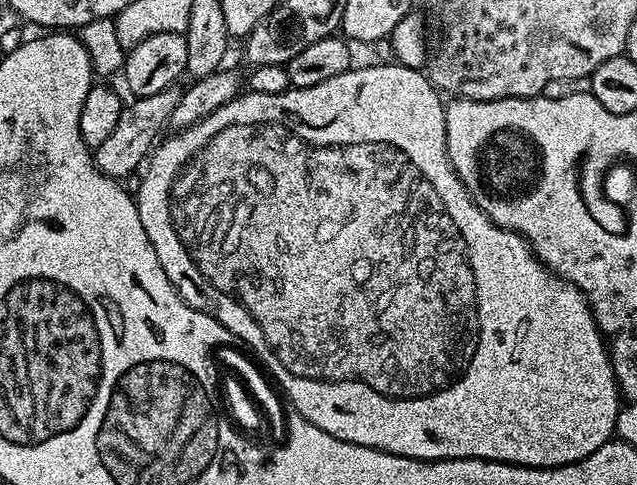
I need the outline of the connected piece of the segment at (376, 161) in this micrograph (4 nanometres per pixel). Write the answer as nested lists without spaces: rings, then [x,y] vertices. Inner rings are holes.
[[[401,64],[393,65],[362,66],[359,70],[351,68],[340,76],[332,76],[332,80],[324,80],[324,84],[316,84],[312,88],[303,90],[291,88],[282,94],[242,92],[228,104],[216,108],[216,112],[212,112],[195,126],[171,133],[171,138],[163,137],[153,147],[141,171],[141,174],[143,173],[142,183],[138,186],[138,194],[136,190],[140,224],[144,224],[144,232],[148,232],[148,240],[152,240],[152,248],[156,248],[160,268],[164,268],[168,280],[174,285],[180,297],[186,301],[187,306],[196,308],[212,316],[220,324],[224,324],[224,328],[228,328],[235,339],[238,337],[243,342],[241,343],[243,347],[251,346],[258,353],[257,361],[265,367],[269,377],[278,386],[282,385],[281,393],[286,398],[290,397],[289,405],[298,410],[300,416],[304,416],[304,420],[313,424],[314,429],[328,432],[332,438],[360,444],[364,448],[376,448],[380,452],[388,452],[396,456],[417,458],[424,462],[439,462],[442,458],[483,458],[485,462],[511,462],[513,466],[553,468],[584,460],[592,456],[596,448],[600,448],[615,437],[614,425],[620,409],[620,391],[618,378],[614,375],[614,363],[610,360],[607,339],[598,329],[594,314],[590,310],[590,302],[586,299],[585,294],[570,282],[550,273],[530,249],[529,242],[522,235],[500,228],[470,199],[470,194],[456,176],[446,155],[446,107],[439,91],[434,89],[430,79],[422,70],[413,70]]]

